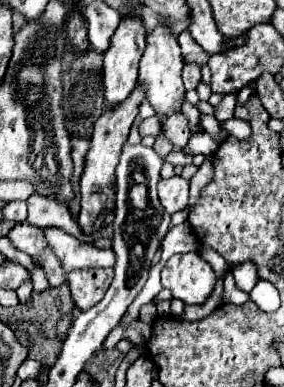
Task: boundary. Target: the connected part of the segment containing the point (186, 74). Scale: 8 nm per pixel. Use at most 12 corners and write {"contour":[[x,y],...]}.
{"contour":[[185,63],[185,89],[195,89],[201,81],[199,65]]}

